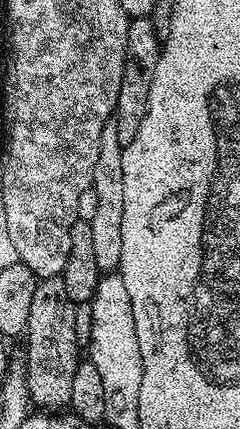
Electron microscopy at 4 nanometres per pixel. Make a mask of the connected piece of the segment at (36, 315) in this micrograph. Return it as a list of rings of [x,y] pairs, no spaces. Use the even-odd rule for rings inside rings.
[[[49,276],[39,279],[24,333],[25,339],[28,338],[24,367],[31,403],[45,411],[65,409],[71,400],[72,381],[80,363],[75,310],[76,307],[68,298],[61,277]]]

